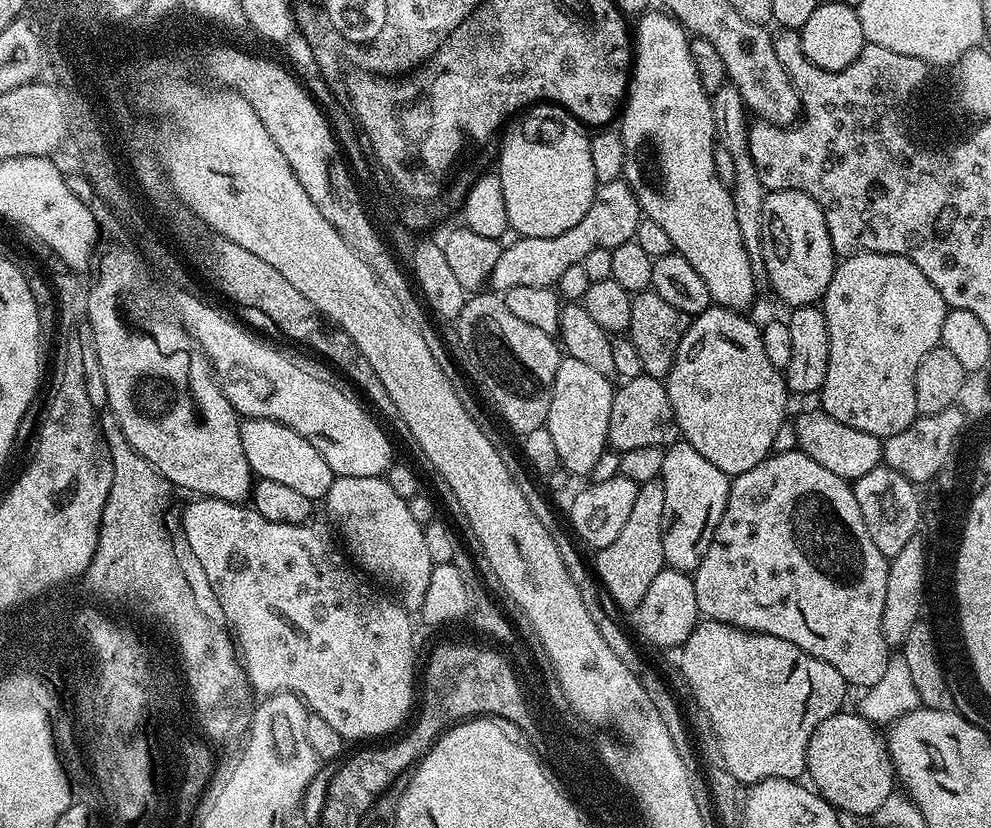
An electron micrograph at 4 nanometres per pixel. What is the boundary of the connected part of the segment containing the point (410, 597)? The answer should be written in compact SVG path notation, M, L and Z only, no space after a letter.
M336 476L326 497L327 504L328 512L332 515L331 523L338 529L339 539L347 555L369 577L377 576L381 585L389 584L393 588L391 591L405 608L418 610L422 606L422 600L426 598L426 588L430 586L430 574L434 565L426 550L423 527L414 522L408 501L398 498L398 494L390 490L387 479L378 476Z

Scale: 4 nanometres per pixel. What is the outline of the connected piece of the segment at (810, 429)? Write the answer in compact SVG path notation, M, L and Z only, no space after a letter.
M822 410L816 412L804 412L794 420L796 433L798 434L797 449L806 453L814 462L826 466L838 478L849 482L855 482L862 478L862 474L870 474L870 470L881 467L884 458L884 445L881 437L874 434L866 434L862 430L854 430L854 426L842 426L838 418L830 418Z

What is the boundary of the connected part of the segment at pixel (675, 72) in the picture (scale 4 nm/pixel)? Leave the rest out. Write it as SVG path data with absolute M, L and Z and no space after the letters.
M649 10L643 13L639 17L640 25L637 28L635 25L634 28L634 63L630 73L630 83L626 99L622 105L622 115L618 120L618 131L624 143L624 174L622 179L626 181L632 193L635 194L641 213L647 219L658 222L658 226L662 226L662 230L666 230L666 235L670 237L673 249L679 252L682 258L686 258L686 262L690 262L690 266L694 266L694 270L698 270L702 282L706 282L706 290L710 290L712 304L721 308L748 310L748 307L752 304L752 299L756 296L758 274L753 270L752 263L748 257L748 251L742 242L742 230L738 230L738 218L734 218L734 202L732 201L729 185L718 178L718 173L715 170L715 152L718 147L718 141L710 93L702 86L700 75L694 66L694 58L690 54L690 36L683 23L667 11L656 11Z

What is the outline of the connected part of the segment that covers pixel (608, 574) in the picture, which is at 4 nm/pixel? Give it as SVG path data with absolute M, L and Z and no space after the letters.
M660 479L639 485L638 498L634 498L634 506L630 509L630 518L626 518L626 526L622 526L618 538L614 538L610 546L595 553L595 579L602 585L607 599L612 599L620 608L635 610L642 598L646 598L650 582L654 582L654 578L658 578L660 571L666 567L662 554L665 510L666 490Z

